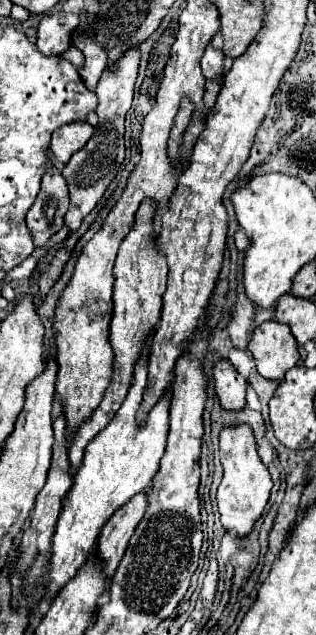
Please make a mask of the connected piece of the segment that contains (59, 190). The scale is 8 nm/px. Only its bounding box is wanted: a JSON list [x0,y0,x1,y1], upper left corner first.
[26,161,68,247]

